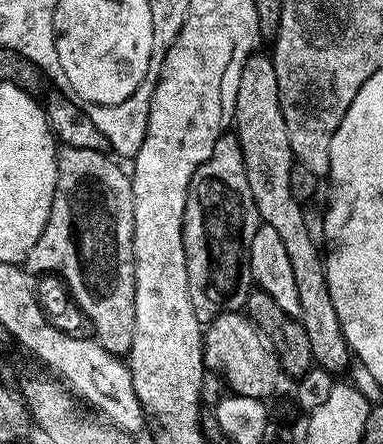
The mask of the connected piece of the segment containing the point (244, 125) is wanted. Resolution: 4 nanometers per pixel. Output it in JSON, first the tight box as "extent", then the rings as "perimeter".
{"extent":[233,52,351,376],"perimeter":[[[254,52],[243,64],[233,121],[258,219],[264,225],[275,228],[275,232],[279,232],[279,240],[283,240],[283,248],[287,248],[287,260],[291,260],[295,288],[299,291],[299,321],[307,332],[314,363],[334,376],[340,375],[340,370],[347,369],[351,363],[351,351],[343,336],[339,316],[335,316],[335,304],[331,304],[331,292],[327,288],[325,263],[318,239],[317,242],[313,239],[305,223],[305,214],[301,211],[302,203],[291,192],[290,171],[295,159],[287,140],[283,108],[279,104],[279,80],[275,80],[275,64],[268,53]]]}

